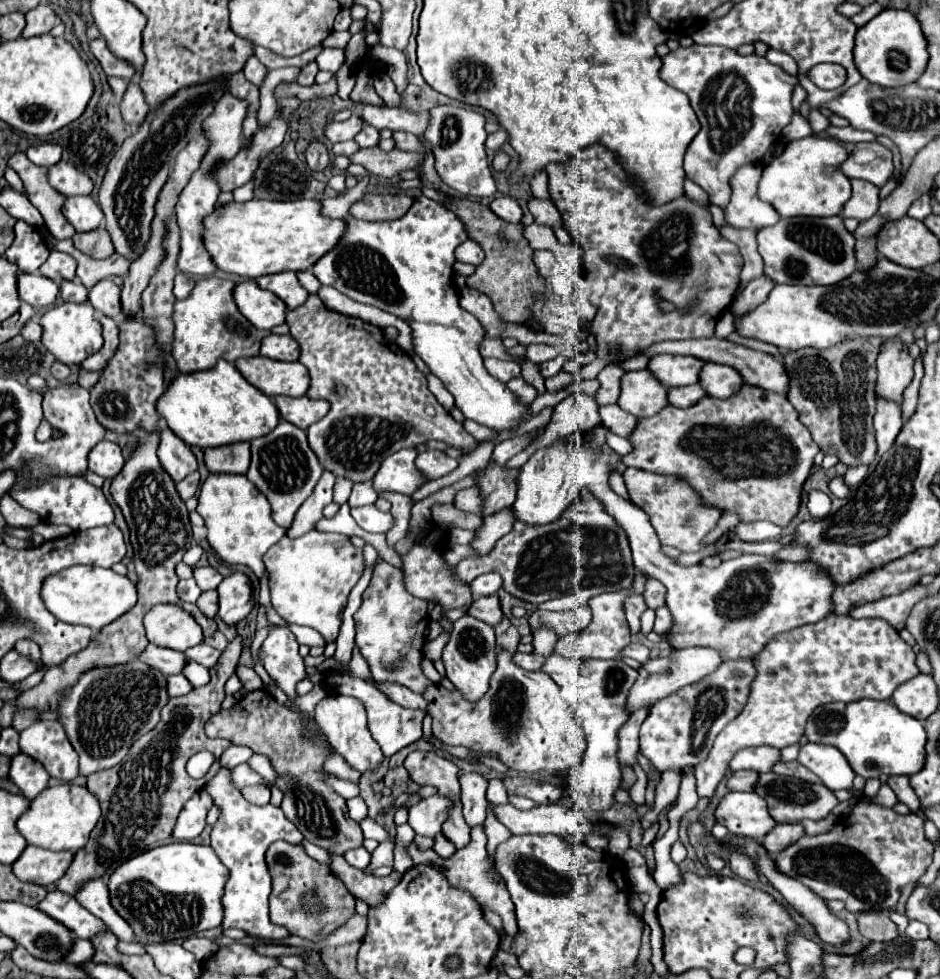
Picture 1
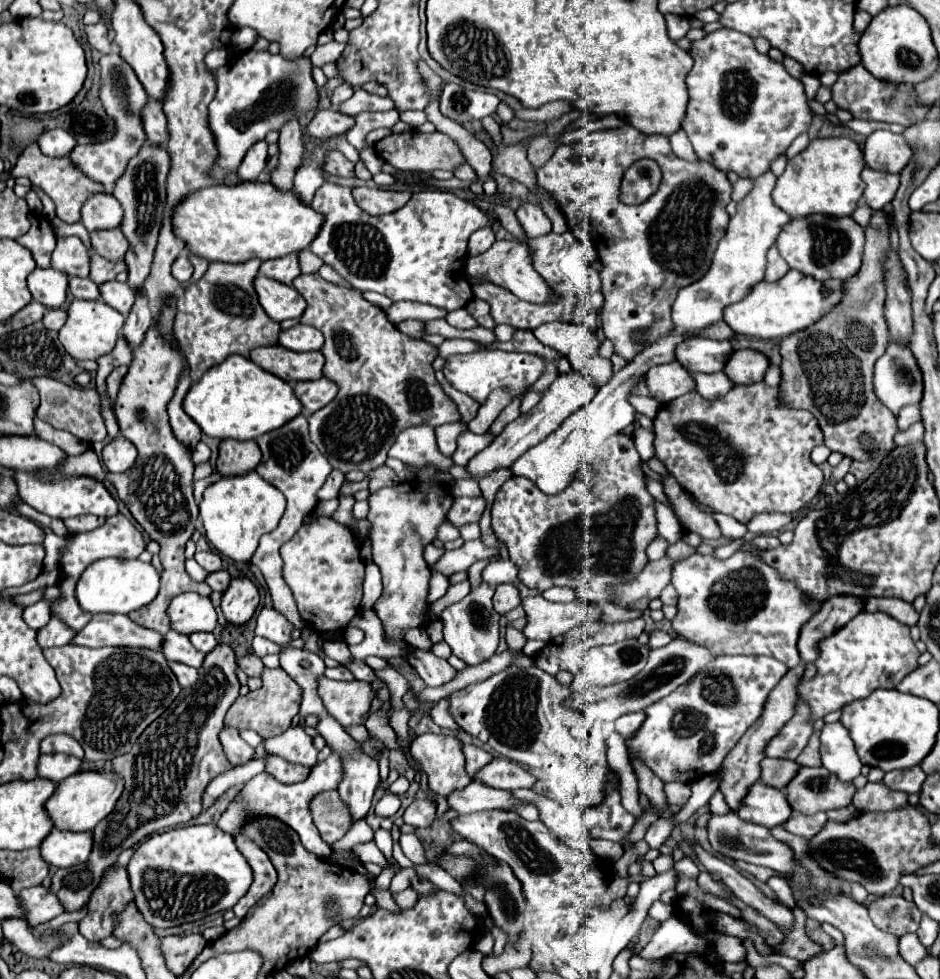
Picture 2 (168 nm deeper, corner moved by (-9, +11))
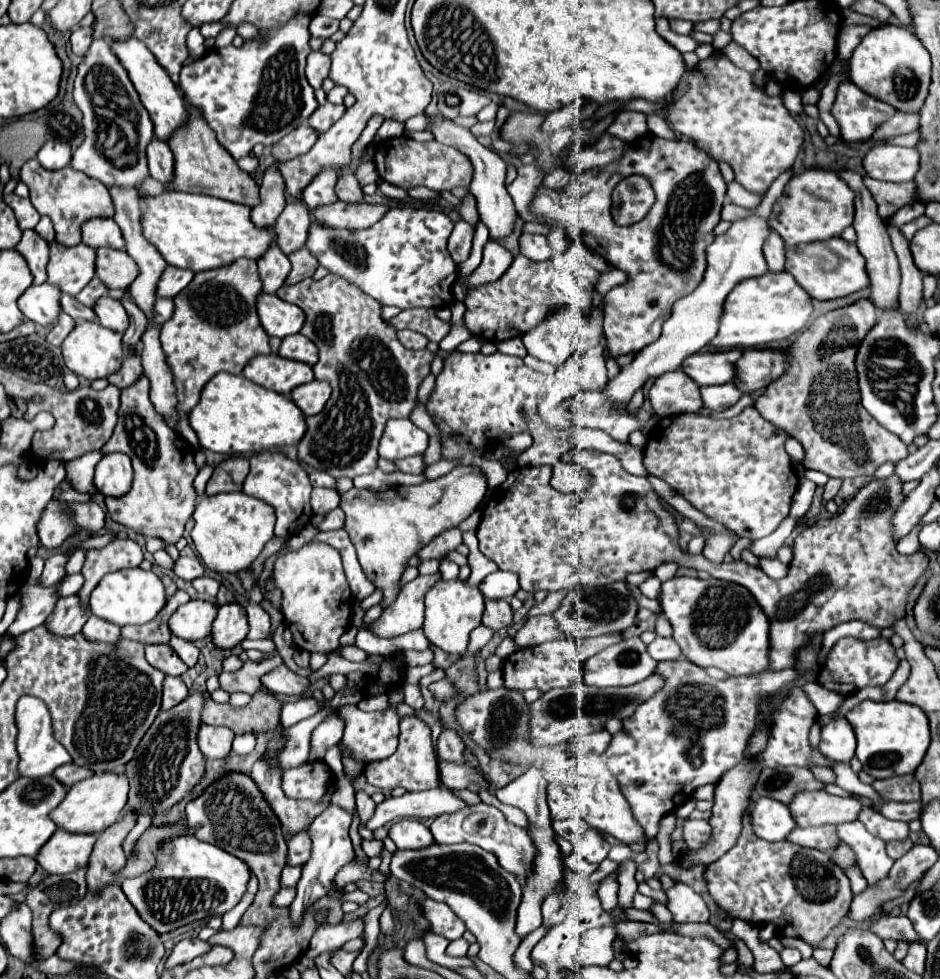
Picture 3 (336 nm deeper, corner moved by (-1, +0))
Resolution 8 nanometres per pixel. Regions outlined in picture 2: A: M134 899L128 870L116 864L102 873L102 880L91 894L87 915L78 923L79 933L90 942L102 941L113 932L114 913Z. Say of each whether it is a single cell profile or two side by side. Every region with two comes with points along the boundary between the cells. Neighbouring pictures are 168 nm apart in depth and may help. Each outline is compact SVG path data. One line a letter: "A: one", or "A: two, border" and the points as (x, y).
A: one

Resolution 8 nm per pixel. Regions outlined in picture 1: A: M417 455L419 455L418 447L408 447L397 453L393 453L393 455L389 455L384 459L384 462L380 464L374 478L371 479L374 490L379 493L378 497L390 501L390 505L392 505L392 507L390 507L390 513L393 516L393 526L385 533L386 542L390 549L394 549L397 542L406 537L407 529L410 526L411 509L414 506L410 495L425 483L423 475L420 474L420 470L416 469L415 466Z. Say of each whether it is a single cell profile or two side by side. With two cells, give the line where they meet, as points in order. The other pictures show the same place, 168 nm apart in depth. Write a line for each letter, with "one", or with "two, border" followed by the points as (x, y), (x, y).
A: two, border (379, 493), (400, 492), (409, 495)

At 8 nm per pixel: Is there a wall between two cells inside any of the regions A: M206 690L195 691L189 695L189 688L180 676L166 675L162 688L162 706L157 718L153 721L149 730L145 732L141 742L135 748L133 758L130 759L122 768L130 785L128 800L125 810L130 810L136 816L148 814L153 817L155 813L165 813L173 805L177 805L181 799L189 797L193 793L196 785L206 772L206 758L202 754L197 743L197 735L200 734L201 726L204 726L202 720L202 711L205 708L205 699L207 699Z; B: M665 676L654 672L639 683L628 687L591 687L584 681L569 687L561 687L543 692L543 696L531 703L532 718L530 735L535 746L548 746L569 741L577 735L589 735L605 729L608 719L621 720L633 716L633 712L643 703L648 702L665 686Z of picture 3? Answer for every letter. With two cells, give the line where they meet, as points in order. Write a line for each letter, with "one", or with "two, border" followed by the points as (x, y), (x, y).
A: two, border (188, 694), (174, 706), (161, 710)
B: one

